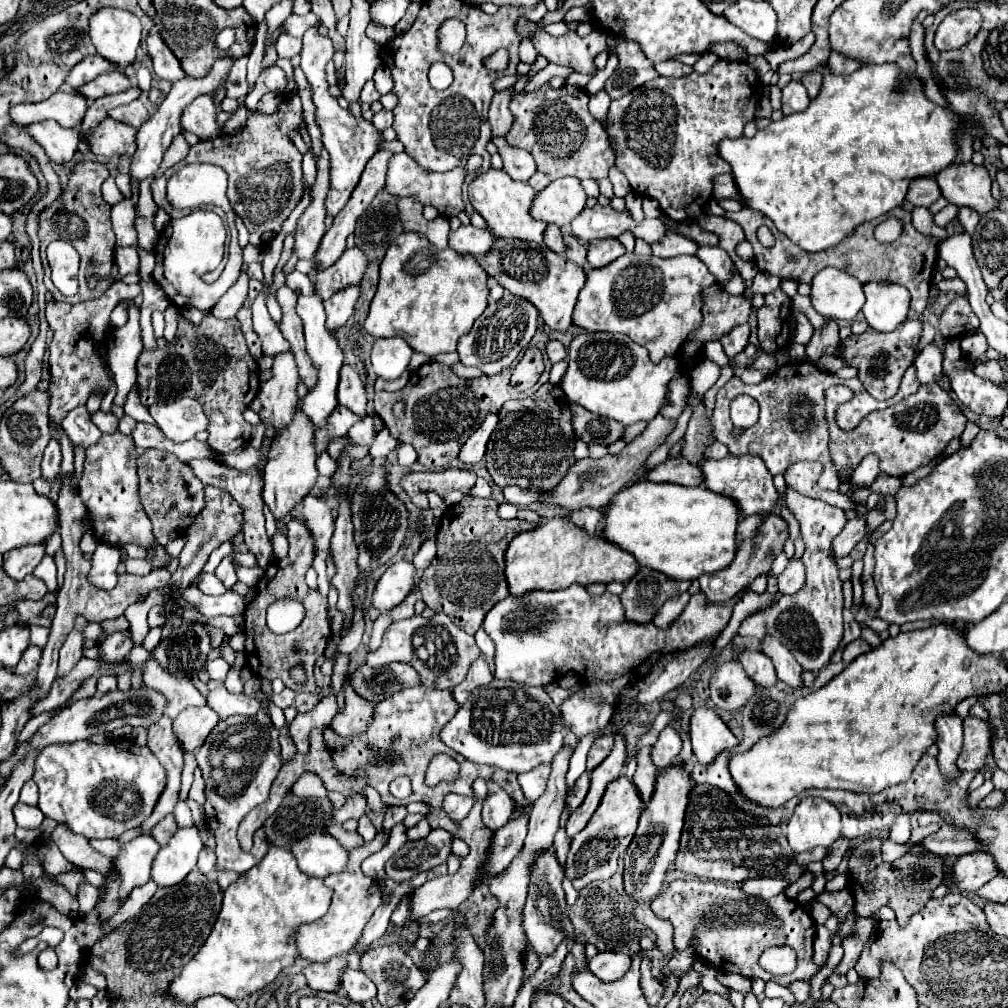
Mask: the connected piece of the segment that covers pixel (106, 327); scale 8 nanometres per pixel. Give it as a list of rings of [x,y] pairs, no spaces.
[[[115,282],[101,298],[87,300],[79,304],[65,304],[55,302],[47,304],[47,322],[53,330],[53,340],[49,344],[49,420],[59,424],[77,406],[85,406],[93,392],[107,394],[109,386],[113,384],[113,372],[103,362],[101,352],[105,352],[107,336],[113,330],[109,314],[115,304],[122,299],[134,299],[141,294],[139,284],[125,284]]]

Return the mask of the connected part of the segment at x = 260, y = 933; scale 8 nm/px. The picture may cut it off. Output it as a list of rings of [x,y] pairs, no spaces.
[[[271,846],[255,868],[229,884],[211,936],[171,982],[169,994],[191,1004],[211,994],[243,1000],[263,990],[281,970],[293,966],[299,956],[295,932],[327,912],[331,894],[321,878],[311,878],[297,868],[297,860],[289,850]]]

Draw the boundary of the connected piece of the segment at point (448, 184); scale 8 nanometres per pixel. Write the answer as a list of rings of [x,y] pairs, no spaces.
[[[405,152],[401,154],[395,154],[391,160],[389,160],[389,172],[387,172],[387,190],[399,198],[415,198],[417,202],[421,202],[423,206],[431,204],[439,210],[441,216],[445,218],[451,218],[451,216],[457,216],[459,212],[465,210],[463,206],[463,196],[461,196],[461,188],[463,188],[463,182],[465,182],[465,176],[471,172],[477,172],[481,166],[481,156],[473,154],[467,162],[465,168],[453,168],[449,172],[427,172],[423,168],[417,168],[415,160],[411,160]]]

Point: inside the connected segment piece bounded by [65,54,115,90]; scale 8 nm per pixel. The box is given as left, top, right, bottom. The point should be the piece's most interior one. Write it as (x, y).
(89, 68)

